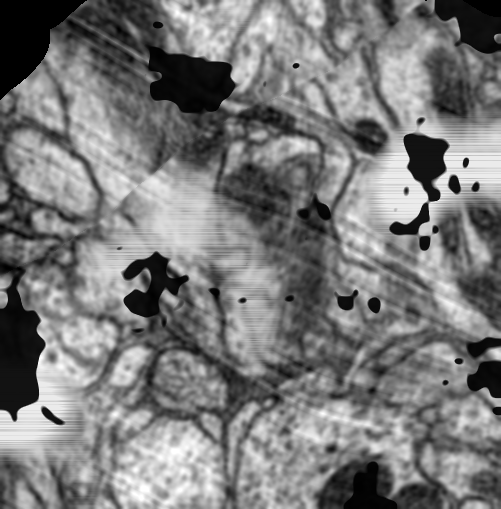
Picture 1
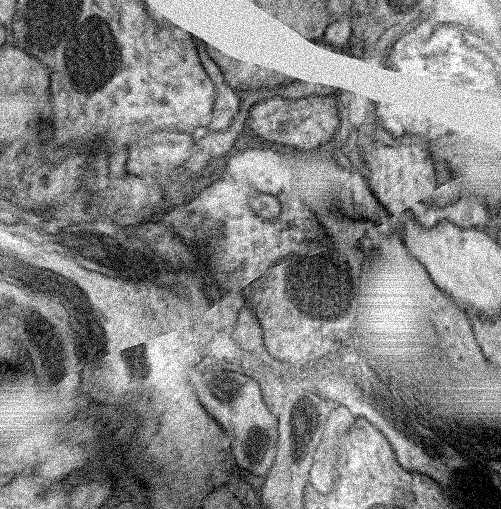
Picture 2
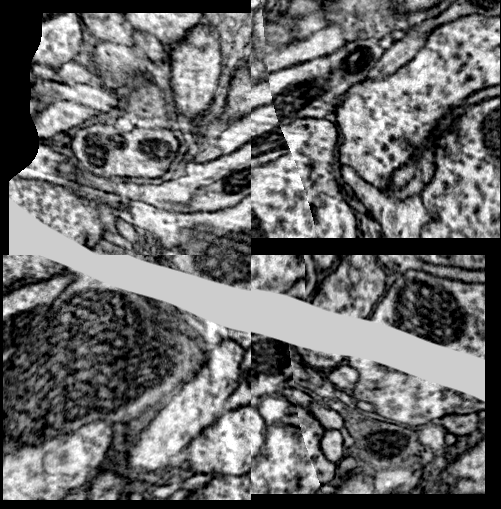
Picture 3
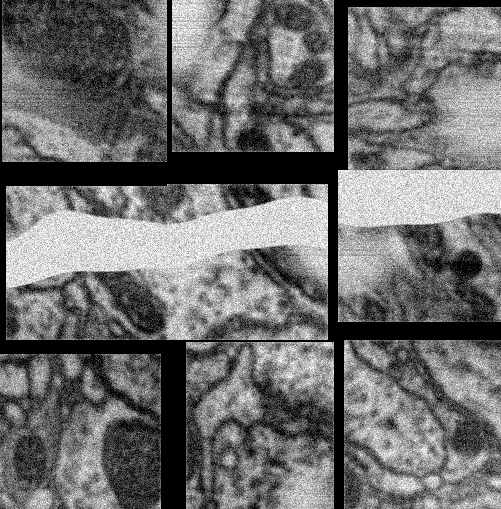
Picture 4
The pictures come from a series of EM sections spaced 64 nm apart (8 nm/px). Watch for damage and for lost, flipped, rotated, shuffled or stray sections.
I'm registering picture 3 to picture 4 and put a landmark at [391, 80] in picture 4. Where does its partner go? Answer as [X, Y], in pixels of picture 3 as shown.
[145, 81]

